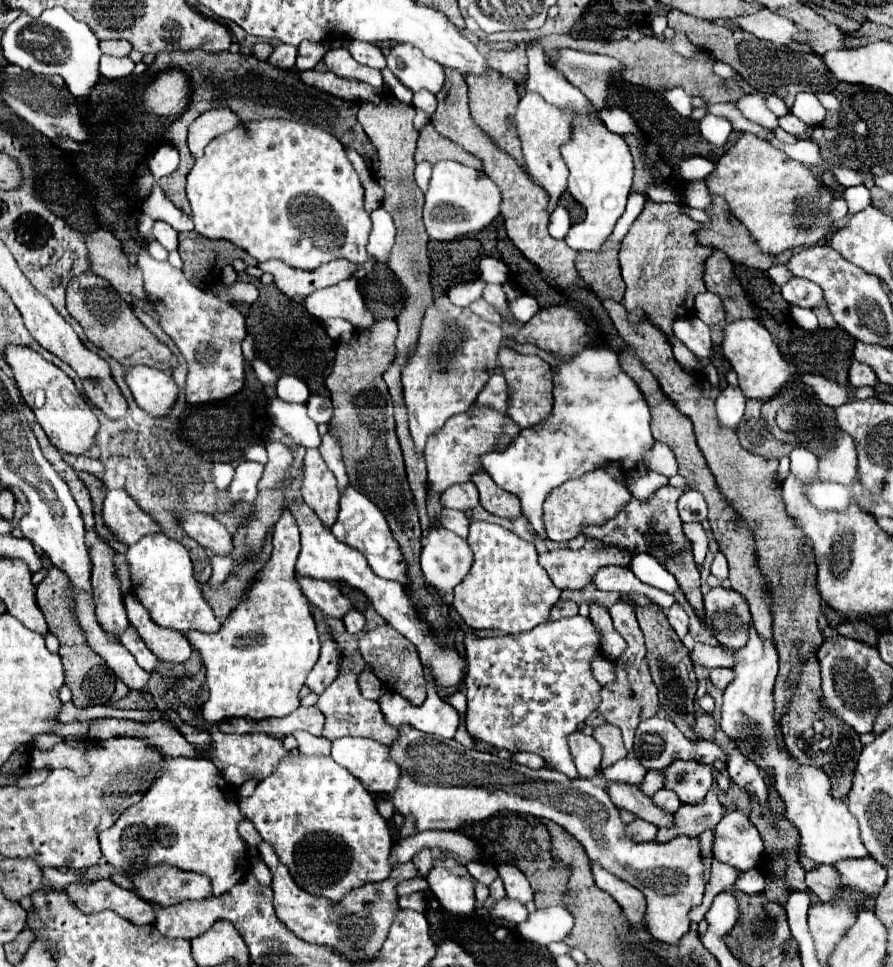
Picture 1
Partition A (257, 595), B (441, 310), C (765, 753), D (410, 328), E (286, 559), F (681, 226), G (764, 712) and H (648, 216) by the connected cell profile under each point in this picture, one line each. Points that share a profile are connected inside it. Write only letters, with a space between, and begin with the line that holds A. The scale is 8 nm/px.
A E
B
C G
D
F H

